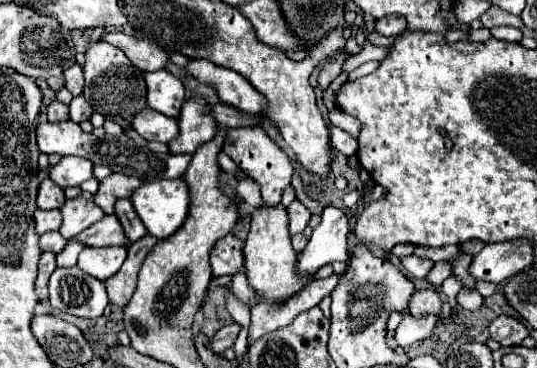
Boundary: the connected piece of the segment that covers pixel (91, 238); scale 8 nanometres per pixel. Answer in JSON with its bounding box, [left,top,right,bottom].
[76,215,130,247]

